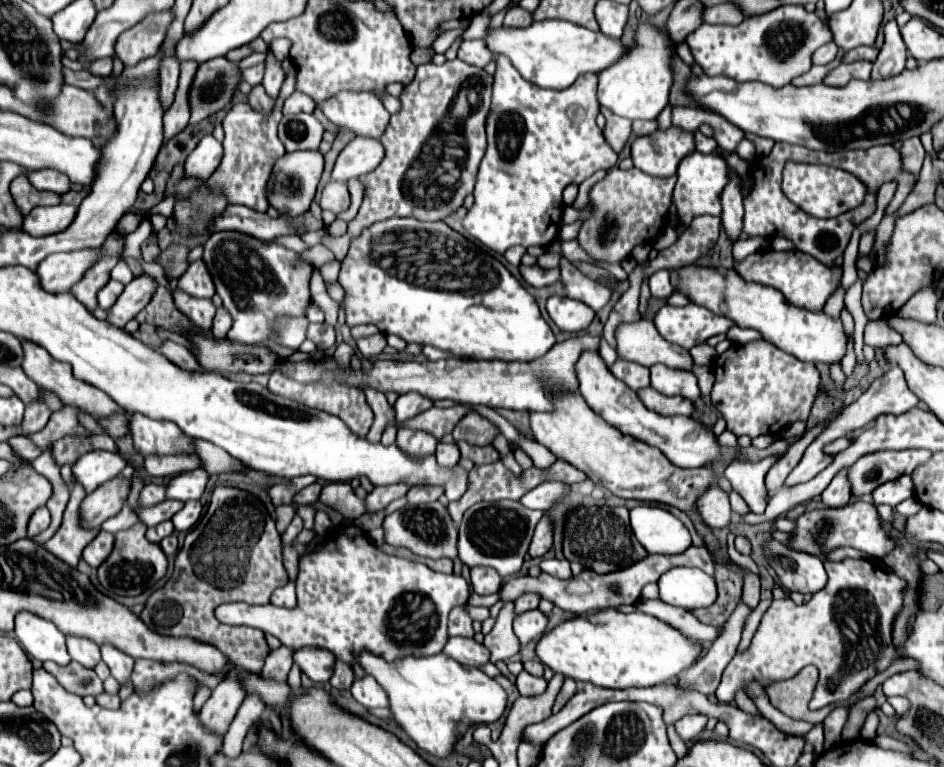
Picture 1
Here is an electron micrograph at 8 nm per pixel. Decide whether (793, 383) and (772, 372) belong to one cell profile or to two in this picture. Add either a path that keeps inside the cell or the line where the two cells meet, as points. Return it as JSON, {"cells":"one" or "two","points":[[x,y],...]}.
{"cells":"one","points":[[780,379]]}

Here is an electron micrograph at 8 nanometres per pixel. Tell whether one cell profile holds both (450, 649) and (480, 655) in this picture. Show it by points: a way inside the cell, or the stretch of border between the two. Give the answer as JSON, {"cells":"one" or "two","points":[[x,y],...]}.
{"cells":"one","points":[[465,650]]}

